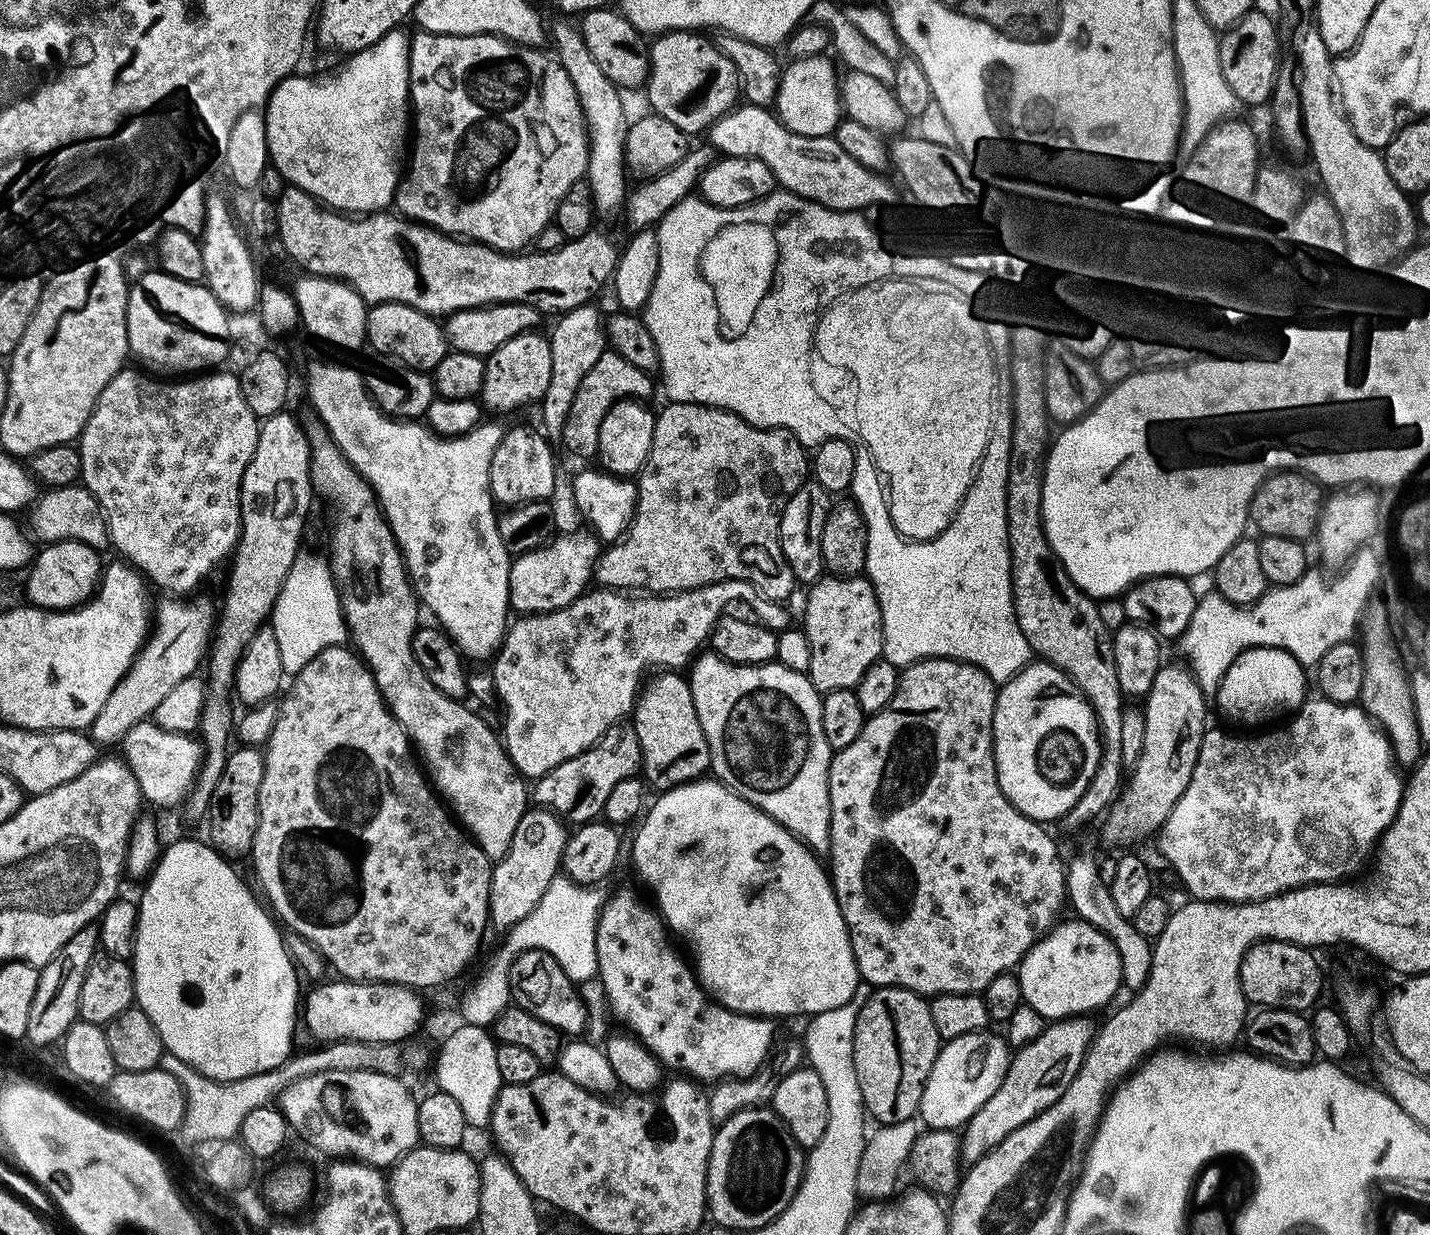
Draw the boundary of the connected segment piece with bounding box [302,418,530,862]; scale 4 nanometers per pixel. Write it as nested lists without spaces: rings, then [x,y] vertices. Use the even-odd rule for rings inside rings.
[[[318,418],[311,419],[312,420],[308,421],[304,420],[302,424],[304,432],[308,437],[308,441],[311,444],[309,474],[311,476],[315,495],[319,497],[319,499],[321,496],[326,503],[332,504],[332,558],[330,557],[330,565],[332,576],[336,582],[337,593],[340,596],[341,614],[344,616],[347,635],[350,637],[351,643],[354,645],[355,651],[358,653],[360,659],[367,664],[368,671],[371,672],[374,682],[378,686],[380,696],[383,698],[385,704],[388,705],[388,708],[392,712],[392,716],[404,727],[404,733],[407,734],[409,741],[414,745],[415,751],[418,753],[419,763],[422,765],[423,771],[426,773],[427,779],[430,781],[433,789],[443,797],[447,807],[454,813],[455,819],[459,821],[464,831],[475,840],[476,845],[488,855],[488,859],[493,862],[501,860],[510,850],[510,842],[514,838],[514,830],[518,830],[518,822],[522,822],[525,811],[530,804],[529,789],[527,787],[524,789],[524,784],[526,784],[525,777],[521,776],[520,771],[512,765],[512,759],[508,757],[508,751],[504,749],[497,729],[495,732],[495,730],[492,729],[478,713],[471,712],[466,706],[467,703],[451,700],[446,694],[442,694],[442,690],[438,690],[438,686],[434,686],[434,682],[430,682],[430,678],[426,678],[426,673],[422,671],[422,666],[418,666],[418,662],[412,653],[412,639],[414,638],[418,625],[421,623],[420,612],[422,613],[422,608],[418,603],[418,597],[412,587],[412,581],[409,577],[408,570],[404,567],[404,553],[401,552],[399,546],[396,544],[392,528],[388,525],[388,521],[384,519],[384,513],[380,510],[376,493],[372,491],[372,487],[366,480],[363,480],[363,478],[360,477],[355,466],[344,457],[342,450],[334,443],[334,441],[332,441],[332,437],[329,436],[327,430],[324,429],[324,423]]]

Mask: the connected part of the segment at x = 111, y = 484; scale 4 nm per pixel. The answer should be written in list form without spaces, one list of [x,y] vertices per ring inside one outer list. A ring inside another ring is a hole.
[[[125,366],[116,372],[111,378],[108,385],[102,390],[102,394],[96,400],[96,409],[90,414],[90,418],[86,422],[86,426],[80,432],[78,437],[78,447],[80,449],[80,480],[82,481],[84,487],[90,490],[90,494],[98,502],[100,511],[104,514],[104,521],[108,527],[108,543],[114,549],[117,548],[121,552],[123,559],[127,563],[131,564],[133,568],[139,570],[153,585],[161,584],[164,588],[169,588],[169,593],[172,594],[192,594],[196,587],[199,586],[200,580],[204,580],[224,559],[227,561],[229,557],[235,553],[239,543],[240,543],[240,502],[239,502],[239,492],[242,486],[242,476],[246,472],[247,466],[250,464],[250,460],[254,458],[255,447],[258,446],[258,438],[260,432],[261,421],[256,417],[254,413],[250,410],[250,406],[246,406],[246,398],[242,398],[242,386],[240,385],[239,375],[233,374],[232,376],[228,372],[220,372],[224,370],[216,370],[211,374],[200,374],[195,378],[180,378],[177,384],[167,384],[164,380],[151,380],[148,376],[143,376],[140,372],[135,372],[131,366]]]

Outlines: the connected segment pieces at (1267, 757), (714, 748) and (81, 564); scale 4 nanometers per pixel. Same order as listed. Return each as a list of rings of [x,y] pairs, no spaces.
[[[1323,698],[1305,699],[1304,705],[1297,708],[1294,715],[1287,721],[1289,722],[1285,728],[1276,728],[1273,732],[1264,732],[1261,736],[1235,736],[1232,732],[1223,732],[1220,728],[1209,727],[1204,733],[1202,738],[1202,750],[1198,750],[1198,762],[1194,766],[1194,774],[1190,778],[1190,786],[1186,786],[1186,794],[1182,794],[1182,798],[1178,798],[1178,804],[1174,806],[1174,810],[1170,810],[1170,818],[1166,818],[1164,827],[1160,829],[1158,833],[1158,839],[1160,839],[1160,845],[1158,845],[1158,851],[1169,864],[1174,871],[1180,875],[1180,880],[1184,883],[1184,888],[1189,893],[1189,897],[1197,900],[1219,900],[1226,904],[1244,904],[1254,903],[1255,900],[1268,899],[1271,896],[1278,895],[1280,892],[1289,892],[1292,888],[1302,888],[1306,884],[1331,884],[1333,882],[1343,881],[1345,878],[1352,878],[1356,871],[1363,866],[1364,863],[1369,860],[1370,857],[1377,851],[1380,843],[1380,838],[1384,832],[1390,826],[1390,822],[1394,822],[1394,818],[1398,814],[1398,806],[1400,805],[1400,799],[1404,796],[1405,781],[1400,780],[1400,776],[1396,773],[1396,763],[1398,763],[1398,757],[1392,747],[1391,742],[1388,740],[1387,733],[1383,728],[1364,711],[1363,707],[1356,704],[1336,704],[1332,700],[1325,700]]]
[[[711,650],[701,651],[690,665],[690,683],[694,694],[694,710],[698,710],[698,722],[702,722],[702,730],[706,734],[706,742],[710,746],[712,759],[711,775],[725,784],[732,792],[737,792],[746,802],[755,808],[761,808],[766,815],[774,818],[786,830],[790,830],[804,841],[813,852],[827,853],[828,835],[830,834],[830,794],[828,793],[828,767],[834,755],[833,748],[828,745],[826,730],[822,726],[822,710],[824,702],[821,692],[812,685],[812,681],[802,672],[795,672],[778,662],[767,664],[731,664]]]
[[[59,540],[57,544],[41,547],[30,564],[32,573],[28,576],[28,596],[32,600],[29,601],[37,608],[49,610],[67,610],[87,604],[102,575],[102,563],[96,556],[99,556],[97,549],[73,540]]]

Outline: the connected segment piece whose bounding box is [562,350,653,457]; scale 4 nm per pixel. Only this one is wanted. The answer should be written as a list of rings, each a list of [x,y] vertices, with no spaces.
[[[606,350],[598,362],[594,362],[594,370],[582,378],[582,386],[578,386],[578,394],[574,394],[574,403],[570,406],[570,414],[566,418],[566,426],[562,433],[564,448],[572,456],[592,456],[598,446],[598,430],[602,426],[602,418],[619,400],[644,400],[652,392],[653,377],[649,373],[638,370],[626,358],[617,352]]]

